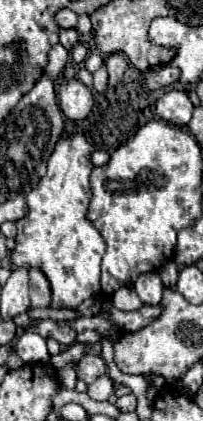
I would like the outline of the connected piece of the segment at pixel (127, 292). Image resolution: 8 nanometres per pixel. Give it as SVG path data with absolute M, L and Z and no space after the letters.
M120 287L112 295L112 301L114 301L114 307L120 311L138 311L142 307L142 301L138 299L138 295L132 287Z

